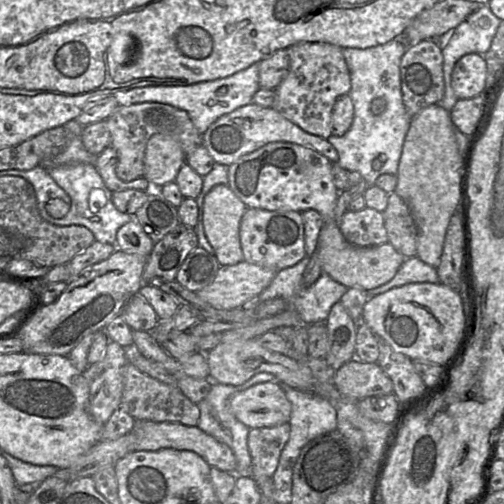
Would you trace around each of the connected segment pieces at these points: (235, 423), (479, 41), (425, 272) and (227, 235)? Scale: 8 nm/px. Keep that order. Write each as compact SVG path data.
M258 373L256 375L263 375L263 376L256 376L253 377L241 385L216 385L208 395L198 404L200 409L200 416L198 427L206 432L207 434L213 436L218 441L228 445L237 461L237 468L236 468L236 475L251 475L251 468L252 468L252 458L250 455L250 451L248 448L248 436L250 428L248 428L245 424L239 421L230 409L230 399L231 397L241 391L244 391L256 384L263 383L263 382L277 382L277 378L270 374L270 373Z
M487 4L478 6L463 20L445 39L442 46L444 96L438 103L450 112L457 102L451 86L451 75L455 63L465 54L478 53L484 55L501 23Z
M417 256L406 258L396 275L377 288L366 290L368 300L388 290L400 287L409 283L440 283L436 268L426 264Z
M228 184L216 185L205 196L204 232L220 266L235 265L244 260L240 223L247 208Z

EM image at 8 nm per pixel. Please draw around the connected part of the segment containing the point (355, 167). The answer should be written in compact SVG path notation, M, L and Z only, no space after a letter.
M401 37L365 49L342 48L350 72L348 95L353 101L354 118L344 135L330 135L327 141L338 152L335 164L349 172L359 172L367 188L374 186L380 175L396 175L398 171L404 140L413 117L408 114L401 93L400 62L406 49Z

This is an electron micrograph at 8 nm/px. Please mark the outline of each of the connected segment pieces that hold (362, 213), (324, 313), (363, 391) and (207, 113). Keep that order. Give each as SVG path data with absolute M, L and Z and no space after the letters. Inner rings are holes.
M369 207L356 212L346 211L339 223L339 228L346 241L357 247L374 247L388 242L383 214Z
M306 255L297 264L276 272L270 285L259 295L261 302L275 298L283 298L287 302L287 310L297 312L305 325L325 322L332 306L339 302L348 290L346 286L335 281L324 272L322 272L321 276L311 286L303 286L303 273L309 261L310 256Z
M357 358L335 371L333 384L344 397L351 400L393 393L391 379L377 363L365 363Z
M254 63L246 69L228 77L203 81L197 84L180 86L146 86L113 94L119 105L129 106L144 102L169 104L187 112L198 132L203 135L218 118L253 103L254 94L260 89L259 64Z

